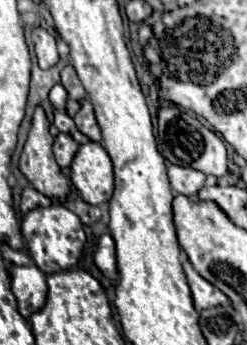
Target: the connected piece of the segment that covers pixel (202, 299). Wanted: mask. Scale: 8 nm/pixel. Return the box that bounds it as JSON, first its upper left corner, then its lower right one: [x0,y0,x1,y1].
[181,254,229,310]

